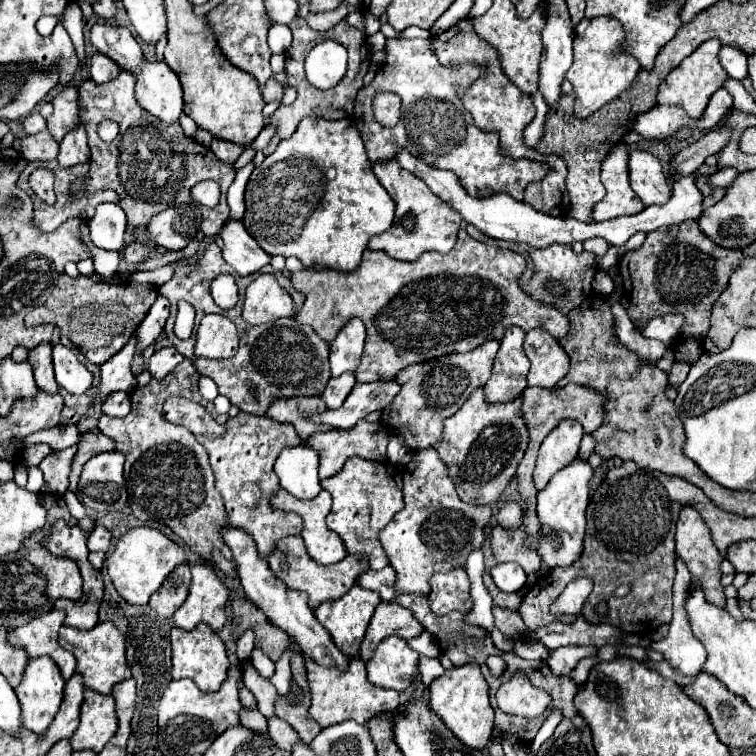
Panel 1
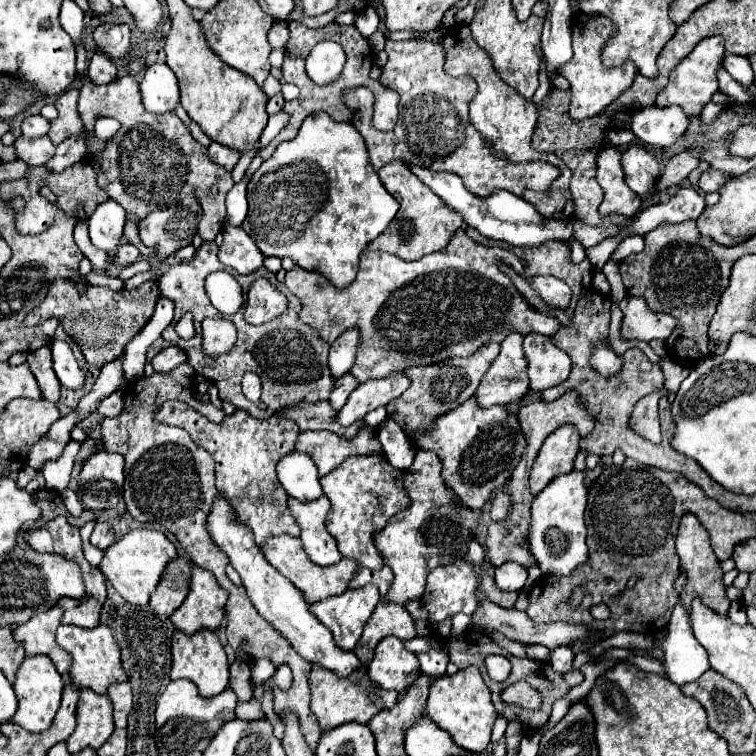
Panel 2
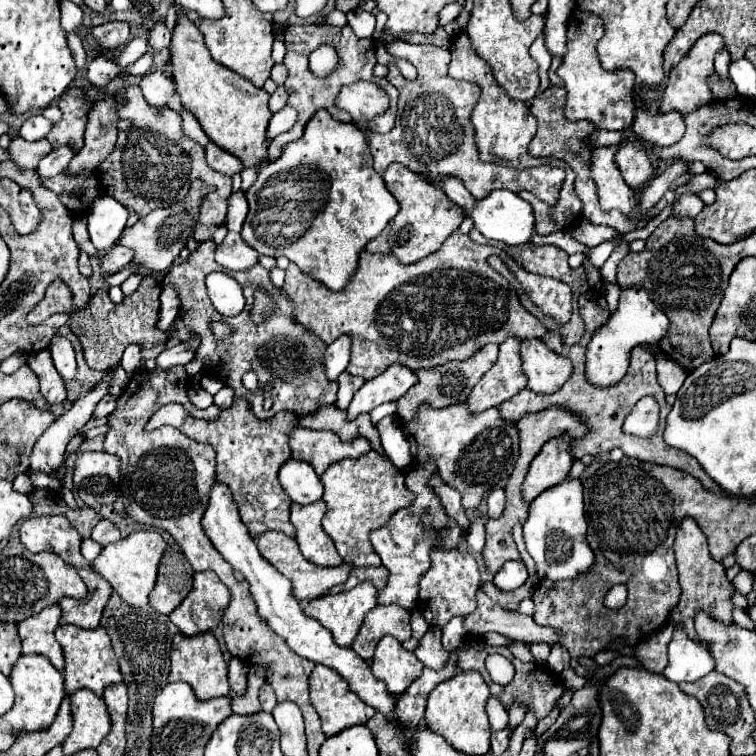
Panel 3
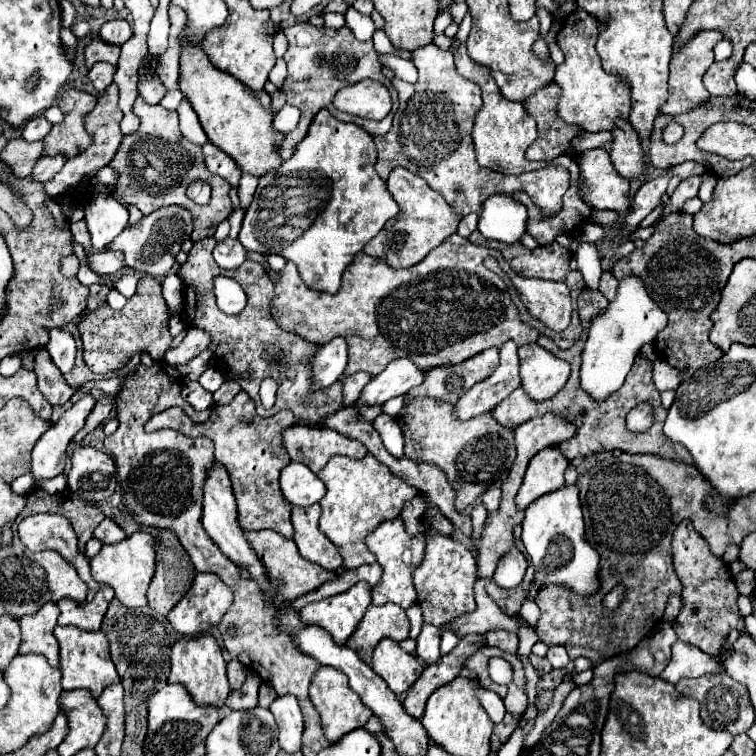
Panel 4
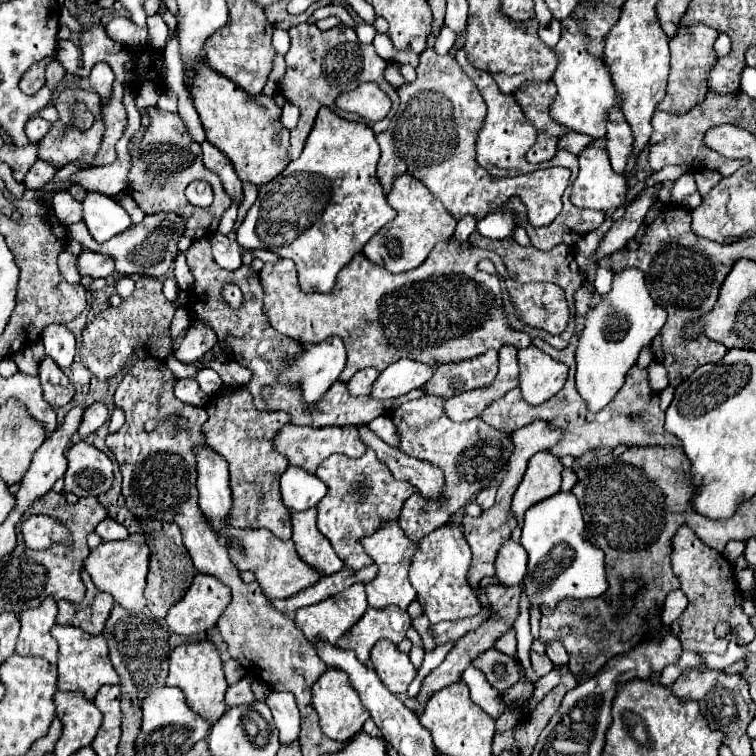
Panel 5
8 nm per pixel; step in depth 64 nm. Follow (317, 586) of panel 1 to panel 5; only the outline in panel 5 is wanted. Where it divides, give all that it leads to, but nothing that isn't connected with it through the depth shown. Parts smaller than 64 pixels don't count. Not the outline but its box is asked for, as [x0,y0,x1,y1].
[224,528,322,600]

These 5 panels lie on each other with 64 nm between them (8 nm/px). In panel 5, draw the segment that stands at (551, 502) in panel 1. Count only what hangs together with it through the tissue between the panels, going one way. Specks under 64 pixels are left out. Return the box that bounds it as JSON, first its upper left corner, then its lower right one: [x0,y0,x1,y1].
[522,492,608,606]

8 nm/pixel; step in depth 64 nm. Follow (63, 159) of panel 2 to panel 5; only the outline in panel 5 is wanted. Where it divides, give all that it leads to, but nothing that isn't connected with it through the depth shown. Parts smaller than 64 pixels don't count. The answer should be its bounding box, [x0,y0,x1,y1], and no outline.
[24,160,56,190]

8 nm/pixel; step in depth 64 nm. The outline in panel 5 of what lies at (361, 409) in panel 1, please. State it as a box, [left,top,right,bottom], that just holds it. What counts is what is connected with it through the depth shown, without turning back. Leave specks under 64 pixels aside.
[370,358,434,400]

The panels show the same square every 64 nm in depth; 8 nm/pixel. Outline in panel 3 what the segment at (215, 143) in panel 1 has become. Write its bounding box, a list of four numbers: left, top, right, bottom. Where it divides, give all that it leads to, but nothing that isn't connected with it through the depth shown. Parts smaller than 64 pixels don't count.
[206,142,244,176]

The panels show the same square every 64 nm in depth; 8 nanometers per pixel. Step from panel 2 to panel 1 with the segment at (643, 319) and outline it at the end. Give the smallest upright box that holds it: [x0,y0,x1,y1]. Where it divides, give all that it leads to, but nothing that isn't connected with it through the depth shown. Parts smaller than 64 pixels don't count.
[642,314,684,348]

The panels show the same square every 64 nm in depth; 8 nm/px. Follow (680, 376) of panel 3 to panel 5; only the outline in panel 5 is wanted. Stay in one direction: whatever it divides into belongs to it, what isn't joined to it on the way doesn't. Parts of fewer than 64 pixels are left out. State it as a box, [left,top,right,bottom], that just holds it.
[648,362,670,392]

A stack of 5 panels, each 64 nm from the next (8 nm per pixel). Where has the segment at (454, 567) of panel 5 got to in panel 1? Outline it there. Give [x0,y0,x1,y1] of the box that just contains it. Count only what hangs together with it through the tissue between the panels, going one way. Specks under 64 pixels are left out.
[428,568,472,616]

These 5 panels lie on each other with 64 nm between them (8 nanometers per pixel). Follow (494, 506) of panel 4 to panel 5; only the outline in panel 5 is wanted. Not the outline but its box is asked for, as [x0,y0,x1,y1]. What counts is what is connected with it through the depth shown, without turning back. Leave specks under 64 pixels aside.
[476,488,496,510]

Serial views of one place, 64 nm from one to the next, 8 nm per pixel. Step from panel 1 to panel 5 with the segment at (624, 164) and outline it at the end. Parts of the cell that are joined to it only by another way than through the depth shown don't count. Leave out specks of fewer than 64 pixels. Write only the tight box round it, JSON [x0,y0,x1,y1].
[570,146,628,210]

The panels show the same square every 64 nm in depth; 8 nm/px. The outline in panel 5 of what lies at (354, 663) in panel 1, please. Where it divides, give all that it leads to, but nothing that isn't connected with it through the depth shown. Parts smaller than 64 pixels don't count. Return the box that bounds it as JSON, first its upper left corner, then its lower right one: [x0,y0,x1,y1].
[312,668,370,742]

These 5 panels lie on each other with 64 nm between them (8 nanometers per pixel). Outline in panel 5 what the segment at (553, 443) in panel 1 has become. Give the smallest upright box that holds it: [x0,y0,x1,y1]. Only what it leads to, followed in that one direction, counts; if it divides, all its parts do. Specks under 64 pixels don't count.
[512,450,564,524]

